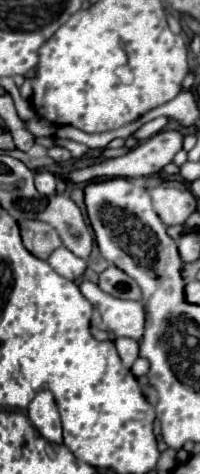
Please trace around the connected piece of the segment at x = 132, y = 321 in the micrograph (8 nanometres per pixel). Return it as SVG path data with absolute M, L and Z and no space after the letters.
M80 282L80 292L102 314L104 324L114 336L140 340L144 336L144 308L140 302L128 302L104 294L94 282Z

